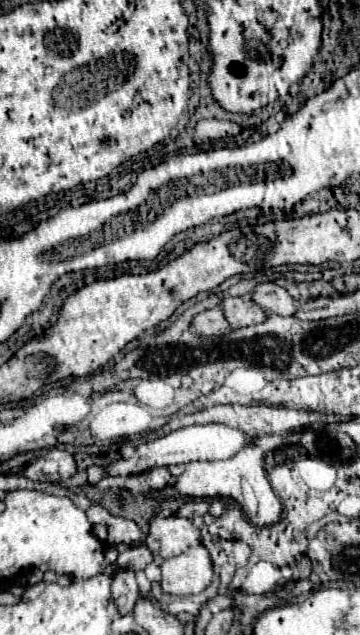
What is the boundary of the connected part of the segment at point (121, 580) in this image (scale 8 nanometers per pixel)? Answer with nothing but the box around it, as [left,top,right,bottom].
[111,571,139,615]

